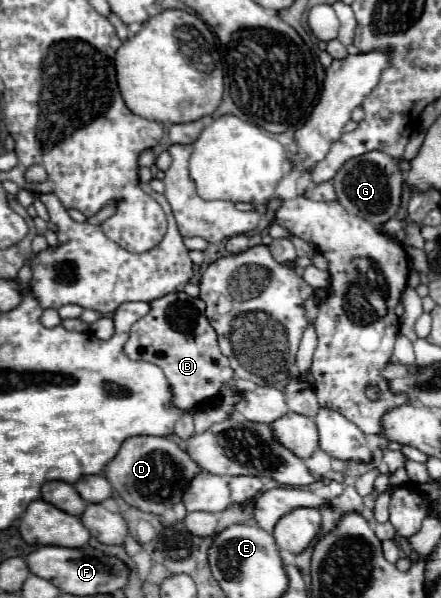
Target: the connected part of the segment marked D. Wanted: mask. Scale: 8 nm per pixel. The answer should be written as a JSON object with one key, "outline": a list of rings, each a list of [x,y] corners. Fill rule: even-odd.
{"outline":[[[129,437],[123,441],[117,455],[105,465],[103,475],[113,489],[133,507],[163,515],[181,501],[189,481],[199,473],[199,465],[167,437]]]}

